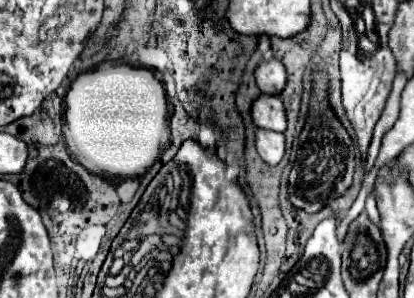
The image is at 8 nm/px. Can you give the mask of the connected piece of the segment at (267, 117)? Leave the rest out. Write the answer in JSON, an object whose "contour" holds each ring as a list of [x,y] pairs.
{"contour":[[[260,95],[252,105],[252,119],[256,127],[284,133],[288,119],[286,119],[286,107],[280,97]]]}

